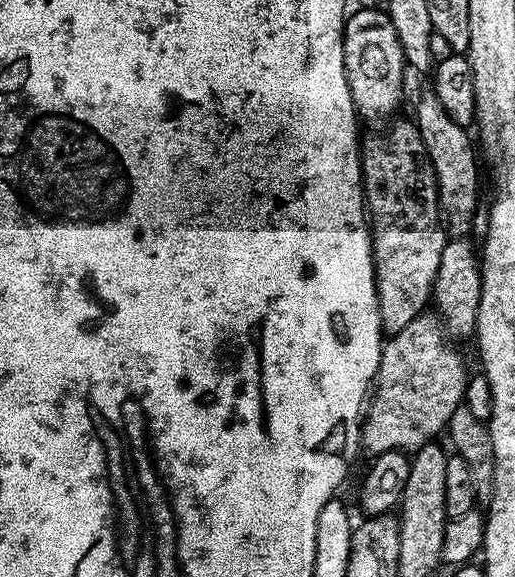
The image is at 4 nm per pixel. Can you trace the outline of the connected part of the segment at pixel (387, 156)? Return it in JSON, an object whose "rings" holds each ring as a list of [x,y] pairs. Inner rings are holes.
{"rings":[[[402,119],[399,123],[391,122],[383,135],[378,135],[375,139],[370,139],[361,144],[362,153],[362,193],[366,204],[366,214],[370,225],[370,244],[374,250],[374,280],[376,281],[376,293],[378,294],[378,304],[380,305],[380,317],[382,318],[382,330],[387,336],[400,333],[404,325],[408,325],[416,316],[423,314],[427,310],[434,293],[434,282],[436,281],[436,269],[440,269],[440,253],[444,253],[444,245],[448,238],[447,228],[444,226],[442,209],[438,206],[438,182],[434,176],[434,166],[428,157],[428,149],[424,145],[424,137],[420,137],[420,129],[417,122]]]}

